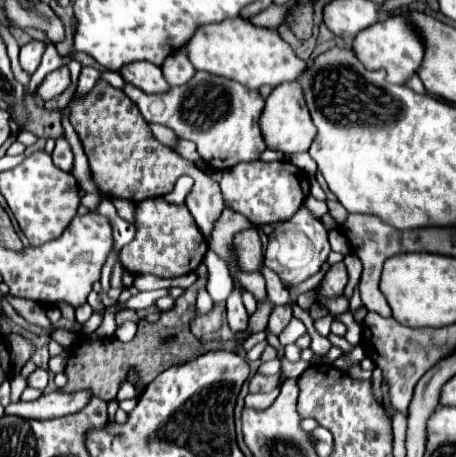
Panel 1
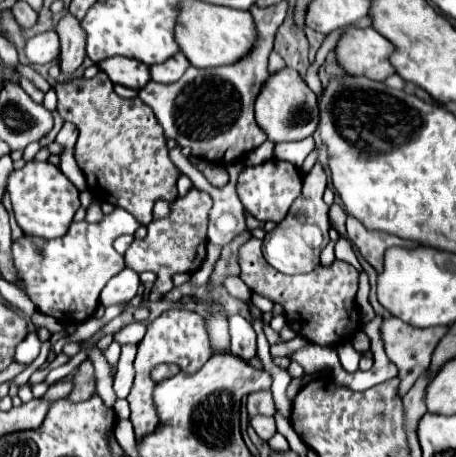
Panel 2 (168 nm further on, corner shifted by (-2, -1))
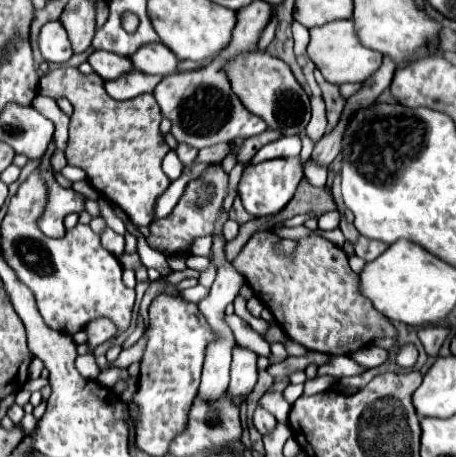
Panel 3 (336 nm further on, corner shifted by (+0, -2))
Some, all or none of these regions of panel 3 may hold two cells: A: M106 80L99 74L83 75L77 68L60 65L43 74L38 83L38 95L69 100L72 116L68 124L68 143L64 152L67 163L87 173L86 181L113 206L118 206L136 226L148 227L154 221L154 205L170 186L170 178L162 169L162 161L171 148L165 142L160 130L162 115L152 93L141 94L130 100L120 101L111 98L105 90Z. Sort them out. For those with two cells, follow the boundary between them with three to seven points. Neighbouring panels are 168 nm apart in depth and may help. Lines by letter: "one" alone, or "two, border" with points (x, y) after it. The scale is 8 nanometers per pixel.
A: one

